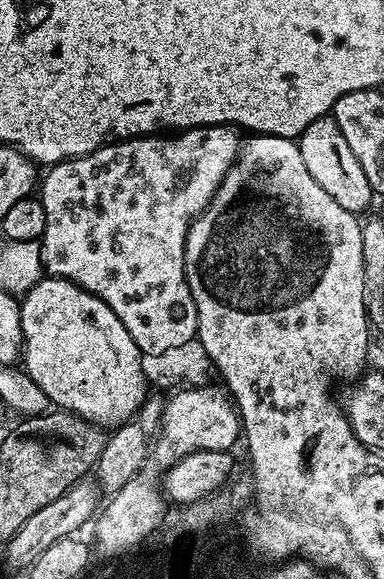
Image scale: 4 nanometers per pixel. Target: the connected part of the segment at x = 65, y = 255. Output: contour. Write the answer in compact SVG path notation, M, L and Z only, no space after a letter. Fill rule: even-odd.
M219 123L213 127L190 127L187 131L179 133L153 133L131 139L109 141L88 155L51 164L45 170L48 172L45 175L43 172L42 178L39 180L38 198L40 204L46 209L46 229L44 236L38 240L43 270L49 276L77 283L79 287L86 289L106 305L110 305L110 309L114 309L118 321L122 321L122 325L126 325L126 333L130 333L130 337L134 337L134 345L138 345L141 356L163 353L166 349L177 348L178 345L183 345L196 338L196 306L194 297L190 297L190 289L186 285L184 246L188 236L188 226L197 215L208 207L208 202L214 197L214 193L220 187L220 182L226 177L233 161L236 160L237 153L240 152L242 139L236 134L238 131L235 126Z

